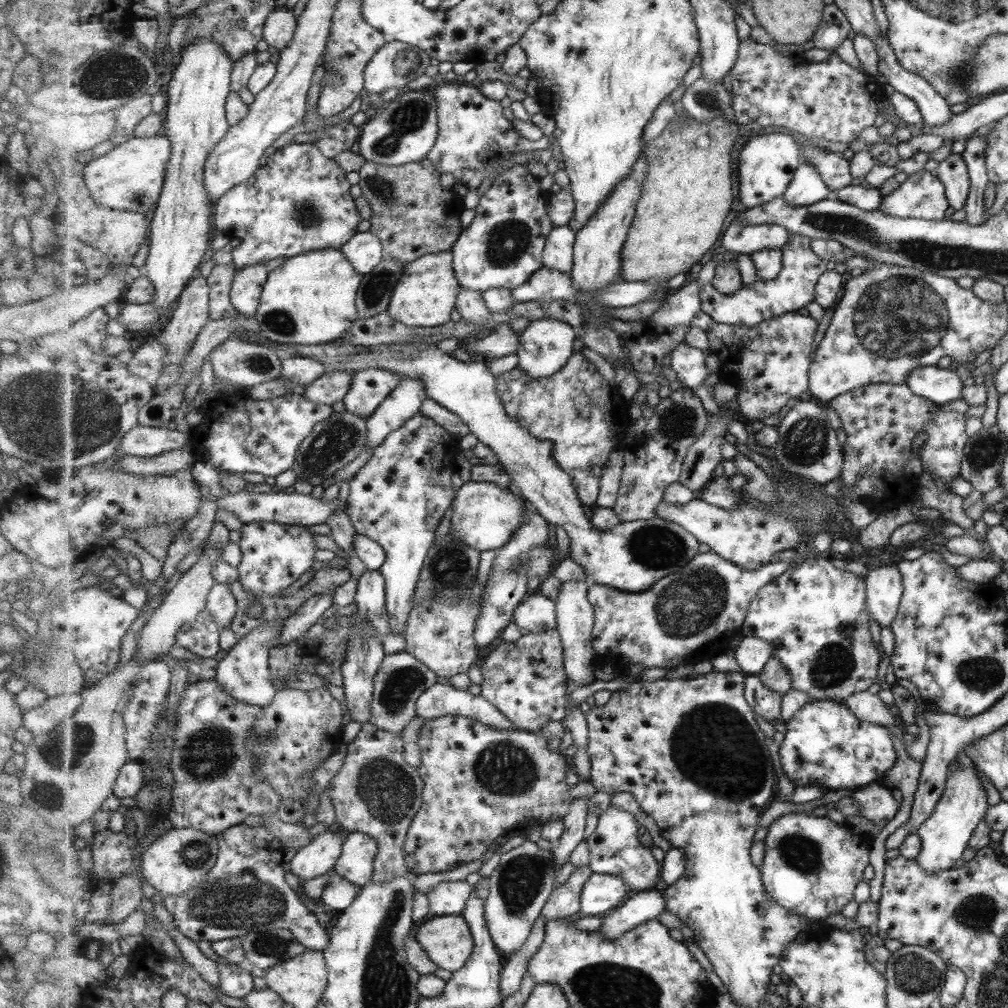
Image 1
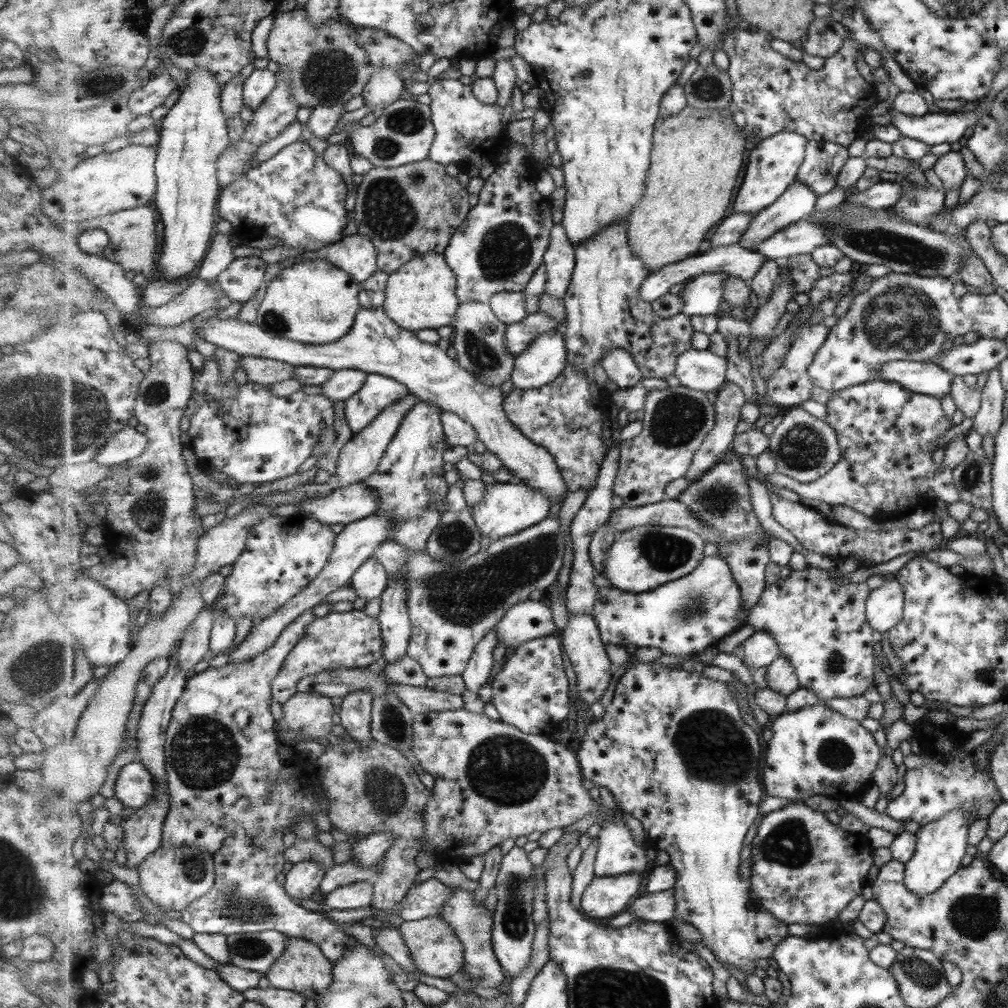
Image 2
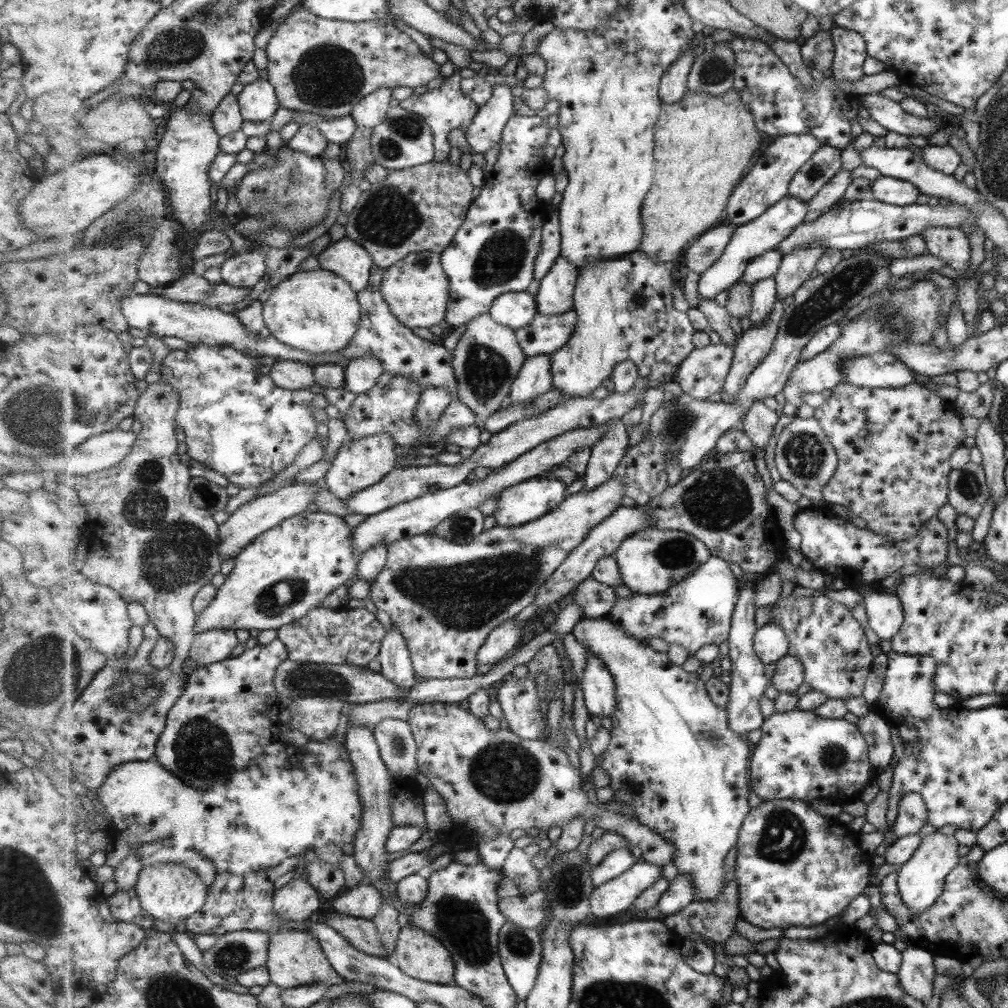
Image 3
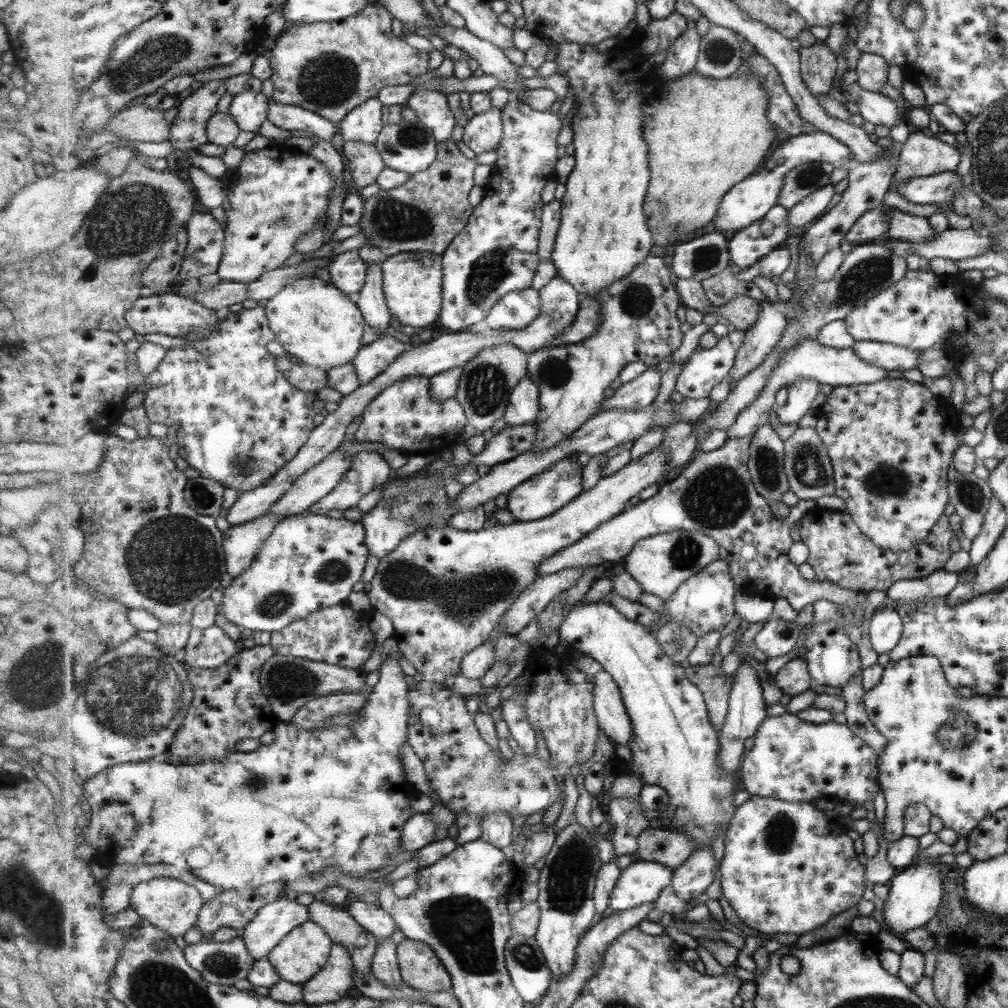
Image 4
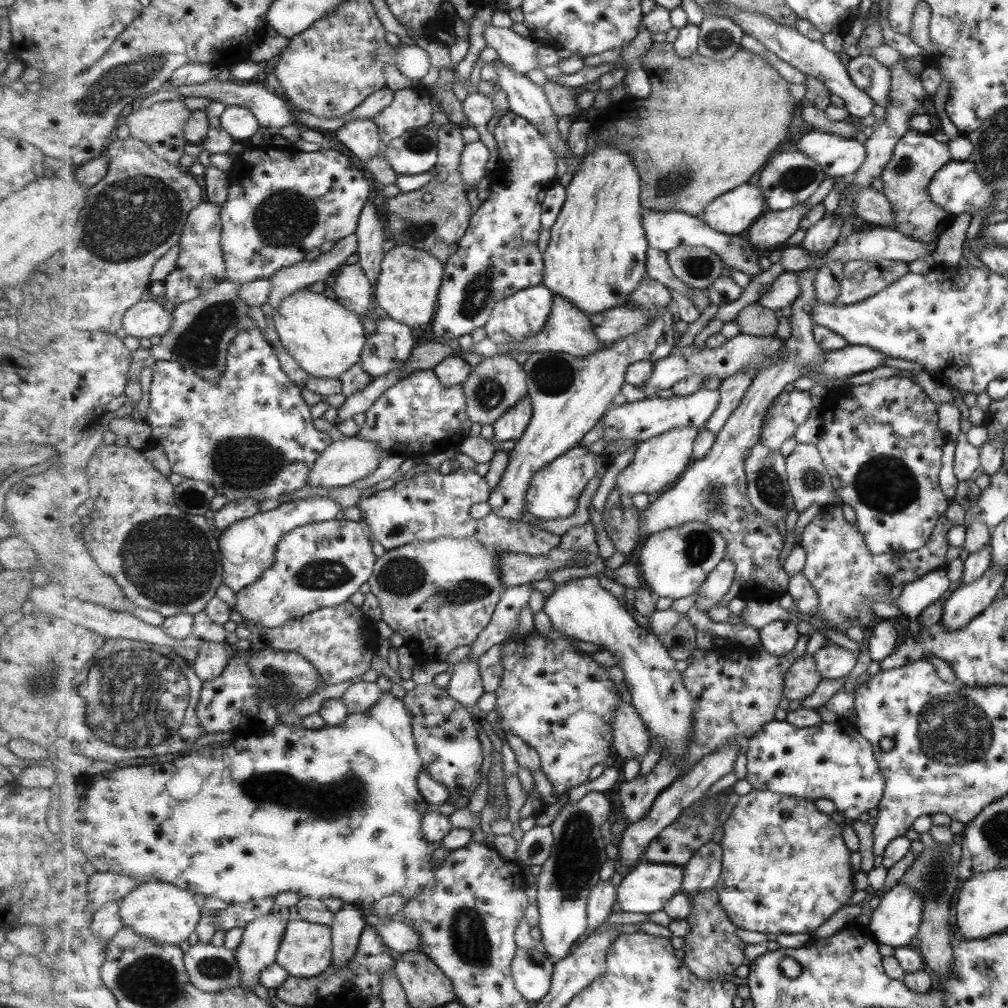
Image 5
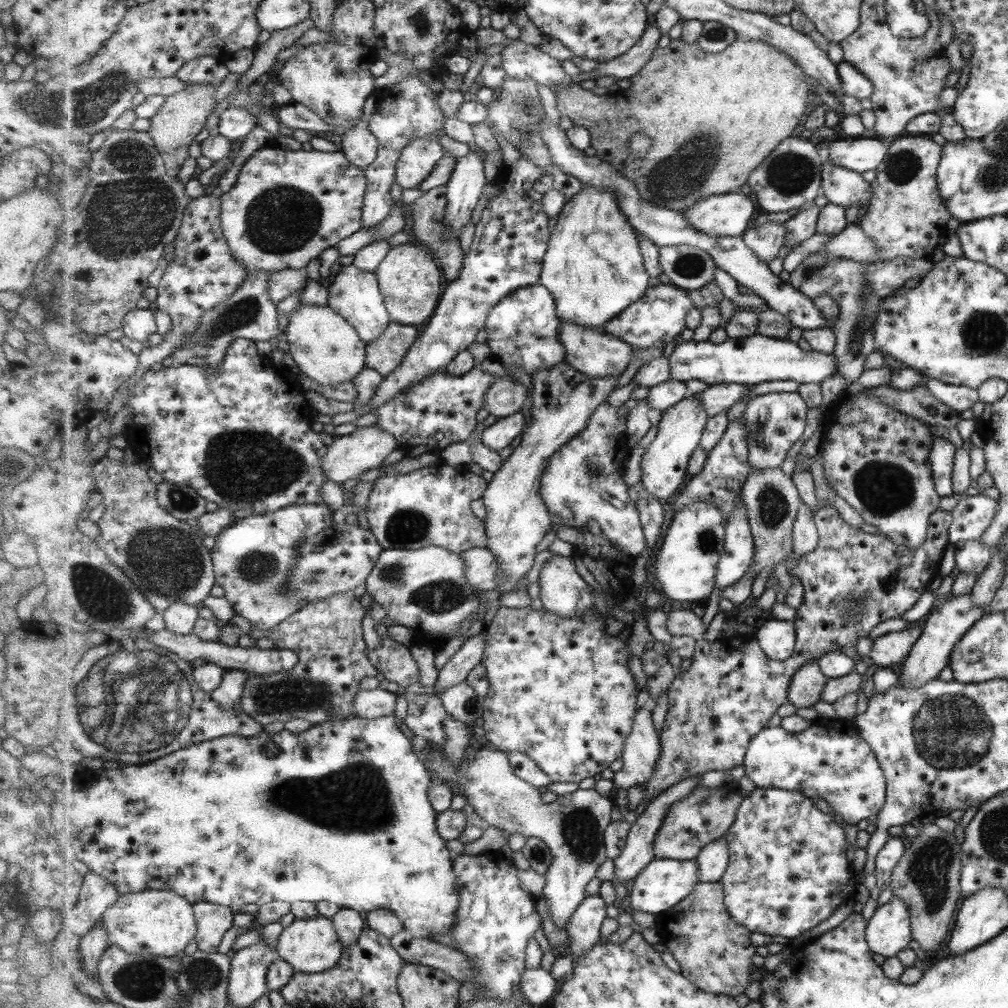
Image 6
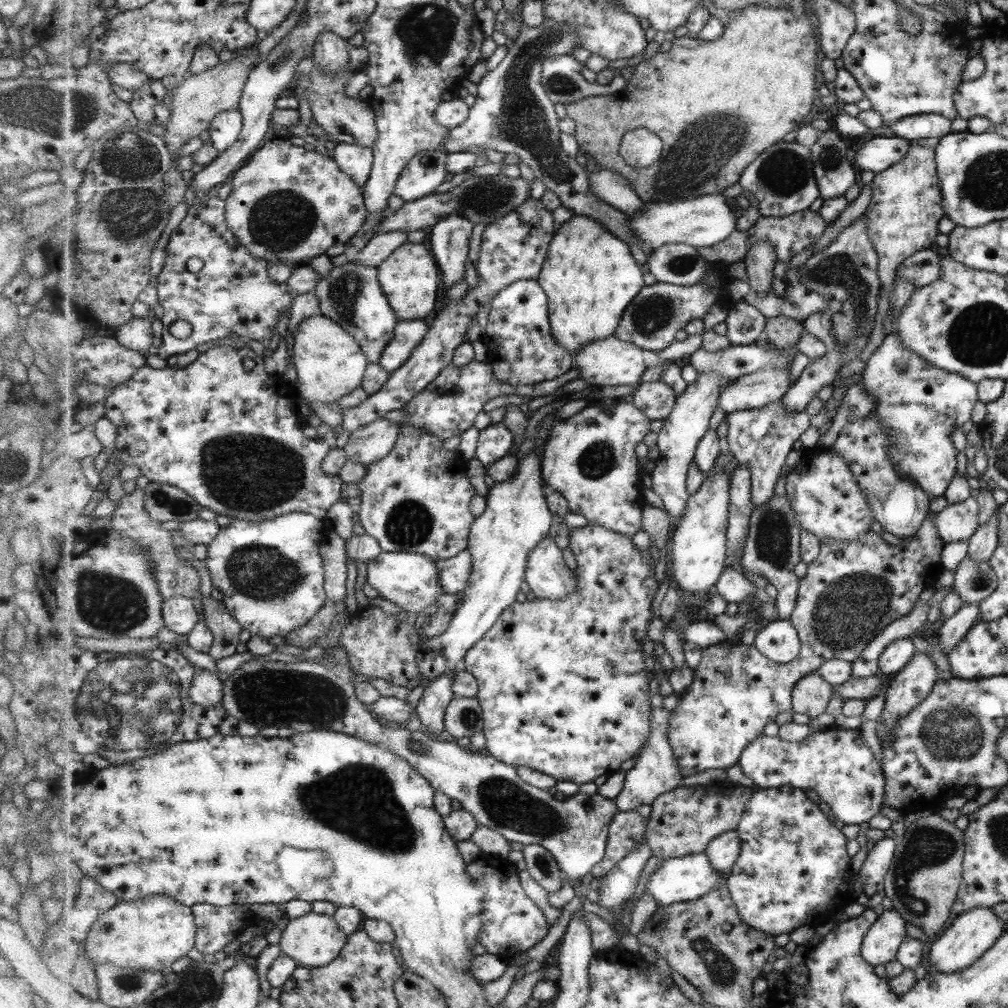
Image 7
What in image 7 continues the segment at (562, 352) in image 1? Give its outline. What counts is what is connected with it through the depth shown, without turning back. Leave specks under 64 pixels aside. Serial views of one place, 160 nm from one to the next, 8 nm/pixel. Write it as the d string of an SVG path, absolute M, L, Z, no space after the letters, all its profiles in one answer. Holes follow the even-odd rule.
M503 422L493 423L489 428L479 431L475 457L486 469L508 455L516 442L510 427Z

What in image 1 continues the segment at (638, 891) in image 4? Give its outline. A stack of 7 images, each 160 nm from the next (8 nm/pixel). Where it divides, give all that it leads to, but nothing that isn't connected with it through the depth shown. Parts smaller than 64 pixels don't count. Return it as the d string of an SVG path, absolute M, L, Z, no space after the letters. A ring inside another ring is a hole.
M593 873L585 884L580 915L604 917L623 906L631 895L631 888L621 877Z

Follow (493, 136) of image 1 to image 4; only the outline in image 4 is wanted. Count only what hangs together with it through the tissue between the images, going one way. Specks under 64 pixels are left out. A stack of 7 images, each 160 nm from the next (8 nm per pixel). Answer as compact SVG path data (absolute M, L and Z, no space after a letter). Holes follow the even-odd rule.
M415 90L408 102L408 111L434 130L433 134L438 143L449 141L457 126L447 96L435 90Z

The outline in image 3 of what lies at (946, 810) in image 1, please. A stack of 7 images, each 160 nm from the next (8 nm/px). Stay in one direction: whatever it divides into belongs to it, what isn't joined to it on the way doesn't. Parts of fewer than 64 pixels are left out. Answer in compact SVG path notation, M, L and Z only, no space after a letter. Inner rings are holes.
M936 829L923 837L915 852L897 870L897 887L901 901L911 910L911 914L919 914L927 910L942 896L946 874L957 865L957 839L951 835L941 835Z

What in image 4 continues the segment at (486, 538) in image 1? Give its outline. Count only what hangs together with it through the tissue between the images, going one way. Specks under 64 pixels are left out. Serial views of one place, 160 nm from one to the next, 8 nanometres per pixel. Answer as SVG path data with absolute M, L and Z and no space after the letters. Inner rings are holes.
M565 458L551 465L545 472L540 472L527 482L514 487L502 504L516 521L532 522L558 513L559 510L574 502L583 490L585 490L583 488L583 466L578 461L573 462Z

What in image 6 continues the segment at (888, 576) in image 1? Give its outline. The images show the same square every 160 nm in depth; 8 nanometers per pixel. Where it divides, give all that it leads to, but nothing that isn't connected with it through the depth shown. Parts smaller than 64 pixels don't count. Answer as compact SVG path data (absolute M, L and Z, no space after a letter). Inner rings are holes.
M906 628L903 631L887 632L873 640L869 658L881 668L889 668L903 661L918 640L920 628Z

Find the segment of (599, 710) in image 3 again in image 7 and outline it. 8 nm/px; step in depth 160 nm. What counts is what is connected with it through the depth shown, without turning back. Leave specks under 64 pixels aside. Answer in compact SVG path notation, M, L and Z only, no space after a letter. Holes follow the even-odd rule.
M654 708L651 719L651 736L640 750L637 763L627 771L624 779L624 787L615 798L618 810L623 812L635 811L643 804L652 805L663 794L683 787L683 778L678 758L675 756L673 747L670 743L670 726L673 712L663 709Z

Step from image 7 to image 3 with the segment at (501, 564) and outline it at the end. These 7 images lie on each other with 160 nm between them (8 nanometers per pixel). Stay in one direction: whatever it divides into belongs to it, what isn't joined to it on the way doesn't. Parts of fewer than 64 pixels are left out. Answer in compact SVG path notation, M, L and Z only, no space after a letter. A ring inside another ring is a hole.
M638 250L618 258L592 262L585 268L579 268L579 272L574 307L579 315L578 325L571 340L551 355L554 388L560 390L563 399L591 397L607 378L612 378L615 367L626 360L635 362L640 376L649 379L652 384L673 380L674 370L679 370L680 364L696 349L694 334L698 331L688 312L673 308L673 290L682 280L673 274L672 265L651 260Z

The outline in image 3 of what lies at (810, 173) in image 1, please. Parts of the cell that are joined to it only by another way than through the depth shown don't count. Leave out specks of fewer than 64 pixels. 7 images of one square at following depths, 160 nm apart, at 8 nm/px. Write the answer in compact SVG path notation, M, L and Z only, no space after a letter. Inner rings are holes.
M789 194L759 218L737 226L725 254L719 258L719 262L702 274L698 288L701 297L713 299L722 290L728 290L737 284L737 280L744 276L748 264L770 250L778 250L780 243L789 238L795 229L803 224L807 214L809 214L808 203Z

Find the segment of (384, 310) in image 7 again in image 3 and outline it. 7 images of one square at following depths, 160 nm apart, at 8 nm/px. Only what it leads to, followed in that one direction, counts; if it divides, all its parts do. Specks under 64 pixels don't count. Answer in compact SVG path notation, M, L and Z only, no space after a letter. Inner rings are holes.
M343 237L325 248L317 258L321 268L334 271L341 278L347 279L359 293L370 285L374 258L366 247L354 239Z

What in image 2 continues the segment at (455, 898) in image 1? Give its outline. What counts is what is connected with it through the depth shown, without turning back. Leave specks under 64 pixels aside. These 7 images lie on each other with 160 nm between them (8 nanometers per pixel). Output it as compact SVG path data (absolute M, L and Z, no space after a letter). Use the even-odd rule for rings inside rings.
M434 877L413 885L402 901L399 910L400 922L439 915L453 887L455 886L446 886Z

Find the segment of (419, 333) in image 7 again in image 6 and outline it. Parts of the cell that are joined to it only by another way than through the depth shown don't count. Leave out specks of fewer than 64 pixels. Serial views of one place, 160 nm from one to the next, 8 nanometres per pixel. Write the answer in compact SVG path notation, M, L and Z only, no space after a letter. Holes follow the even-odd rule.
M392 322L377 340L367 344L366 366L386 377L401 366L419 335L416 326Z

